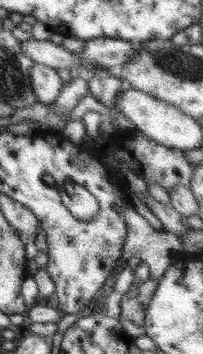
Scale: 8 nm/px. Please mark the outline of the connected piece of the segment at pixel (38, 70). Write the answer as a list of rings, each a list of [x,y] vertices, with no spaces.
[[[33,64],[30,69],[31,86],[33,94],[37,96],[42,104],[51,104],[61,93],[64,82],[61,80],[57,70],[43,64]]]

